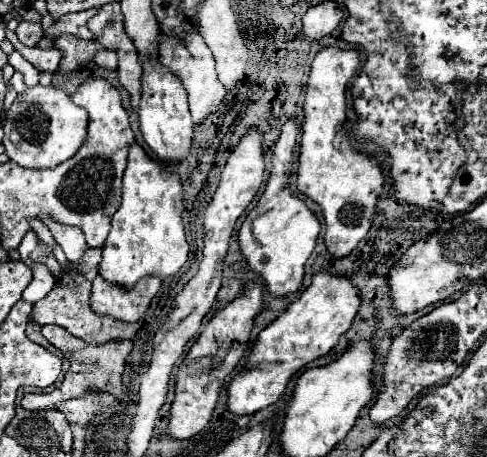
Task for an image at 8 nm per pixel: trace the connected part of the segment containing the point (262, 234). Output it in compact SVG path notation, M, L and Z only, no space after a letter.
M288 119L288 123L284 123L282 127L280 139L276 141L272 149L274 157L272 157L272 173L270 173L268 185L264 193L260 195L256 207L248 213L248 217L244 219L238 231L238 243L240 243L240 251L244 259L260 275L266 289L276 297L282 297L300 289L304 263L314 251L316 239L320 233L318 217L314 215L314 211L306 207L304 201L294 197L288 185L288 179L292 175L296 137L298 137L298 119Z

